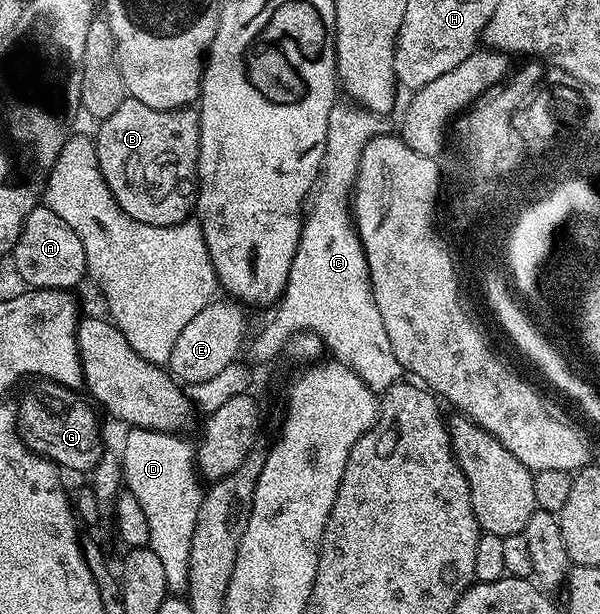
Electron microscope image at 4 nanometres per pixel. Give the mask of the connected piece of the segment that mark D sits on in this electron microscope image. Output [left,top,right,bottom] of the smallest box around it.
[122,429,202,595]

